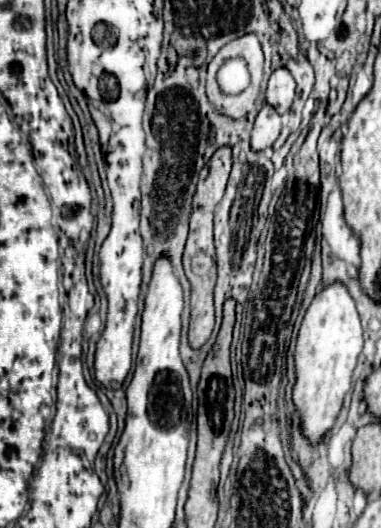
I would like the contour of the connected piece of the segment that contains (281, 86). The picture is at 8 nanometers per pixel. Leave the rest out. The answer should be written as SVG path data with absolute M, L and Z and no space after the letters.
M278 67L270 79L268 79L268 91L266 91L266 101L280 113L288 113L292 99L294 99L294 89L296 81L292 79L290 71L286 67Z

